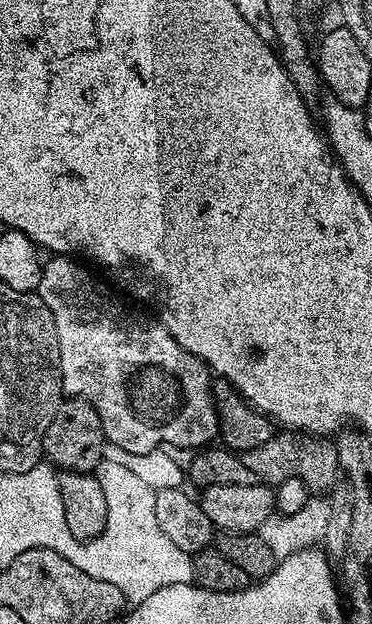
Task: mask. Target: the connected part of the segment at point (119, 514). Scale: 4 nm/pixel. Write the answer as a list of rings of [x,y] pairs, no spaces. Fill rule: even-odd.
[[[103,460],[97,469],[101,482],[101,490],[105,490],[105,506],[107,507],[107,521],[105,530],[96,538],[95,560],[87,560],[83,556],[83,570],[101,582],[109,582],[109,586],[117,586],[128,601],[138,602],[149,598],[149,594],[157,594],[165,586],[190,584],[194,581],[195,571],[191,565],[192,557],[185,550],[173,546],[165,534],[161,534],[161,526],[157,526],[157,510],[155,509],[156,489],[145,486],[137,474],[131,473],[127,467],[118,462]]]

